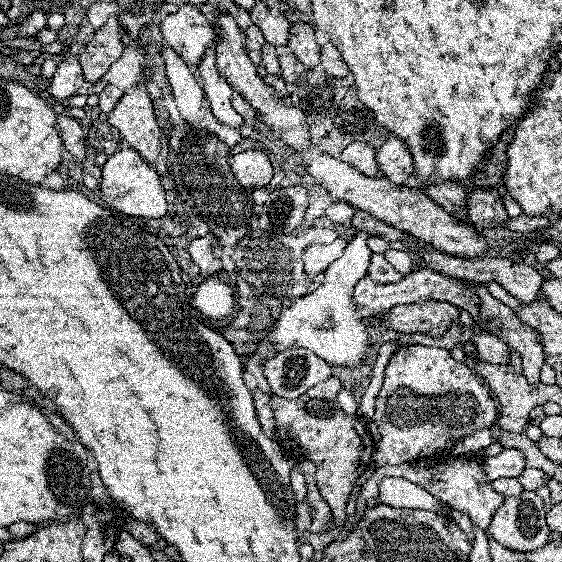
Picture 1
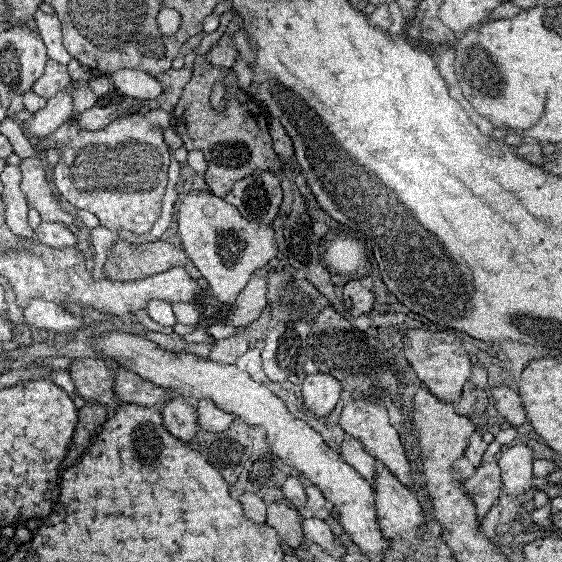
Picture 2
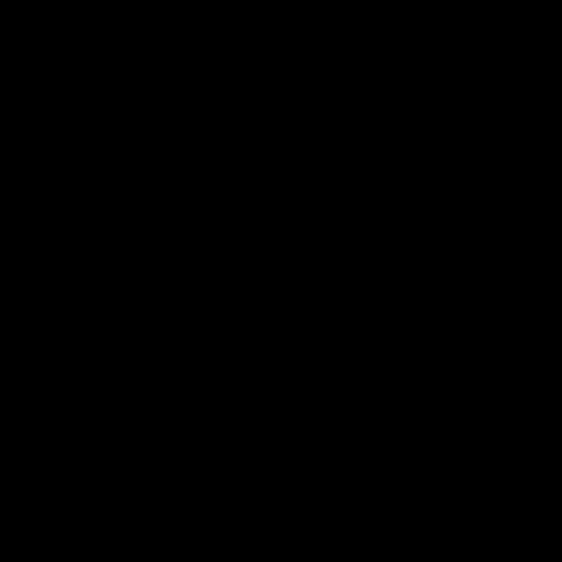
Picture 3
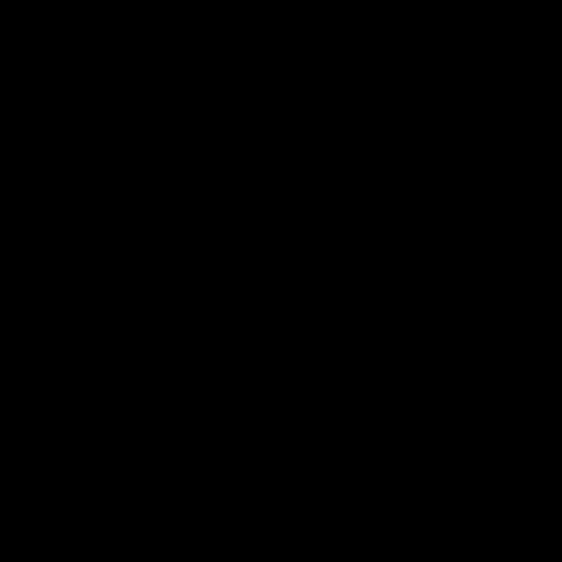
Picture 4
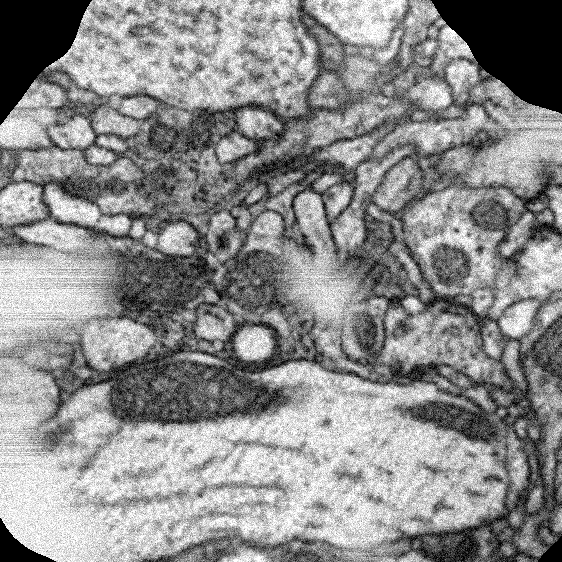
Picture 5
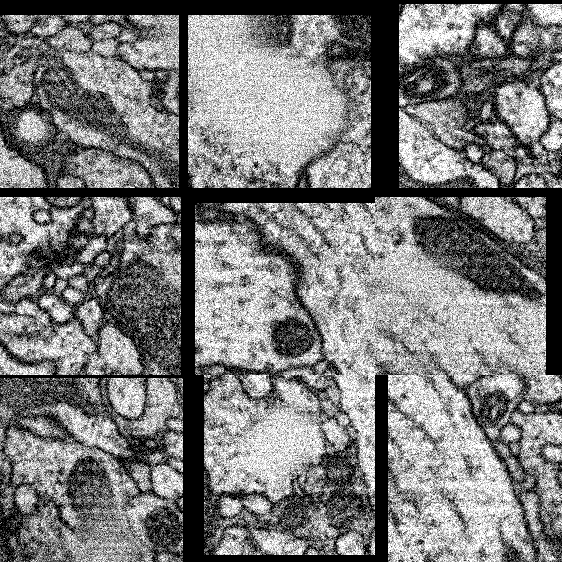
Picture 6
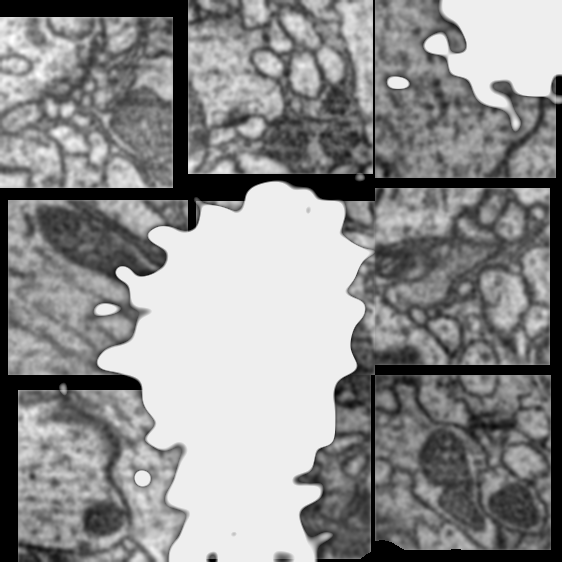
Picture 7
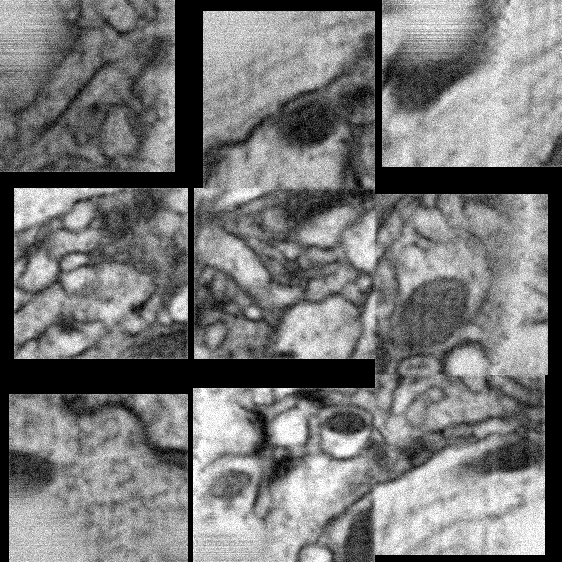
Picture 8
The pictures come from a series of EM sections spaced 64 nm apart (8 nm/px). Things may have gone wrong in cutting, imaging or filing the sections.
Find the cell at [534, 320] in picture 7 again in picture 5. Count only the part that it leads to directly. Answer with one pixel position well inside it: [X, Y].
[463, 75]

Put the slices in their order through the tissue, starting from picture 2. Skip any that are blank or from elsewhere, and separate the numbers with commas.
2, 1, 5, 8, 6, 7

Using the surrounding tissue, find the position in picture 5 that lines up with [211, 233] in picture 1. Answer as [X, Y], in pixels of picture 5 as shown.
[200, 307]

